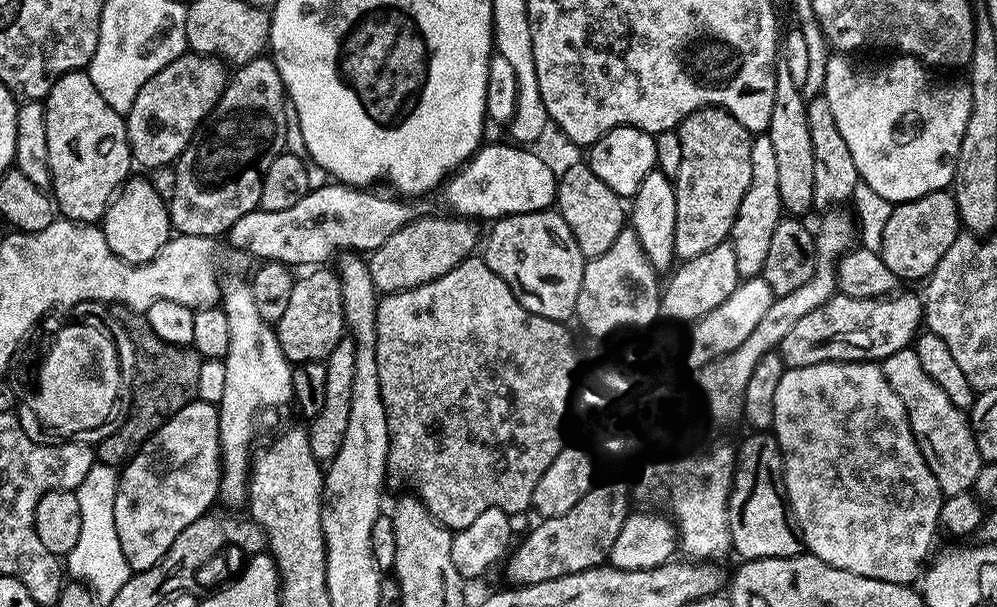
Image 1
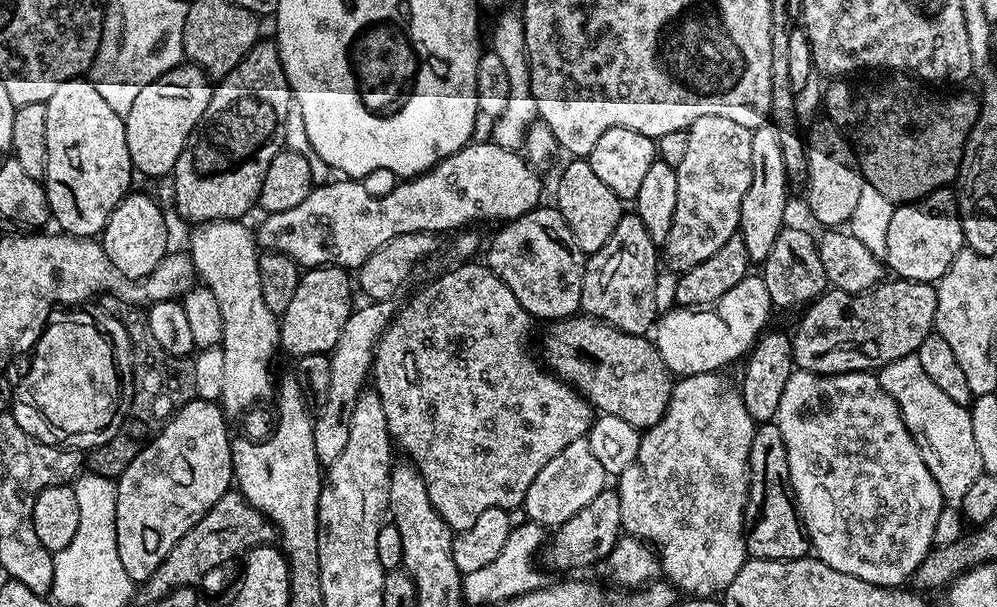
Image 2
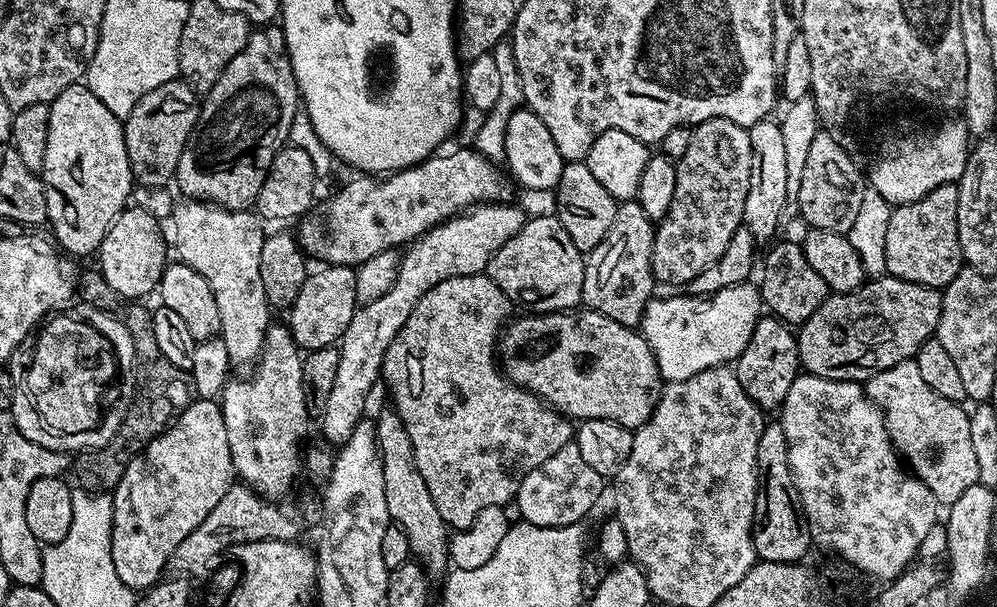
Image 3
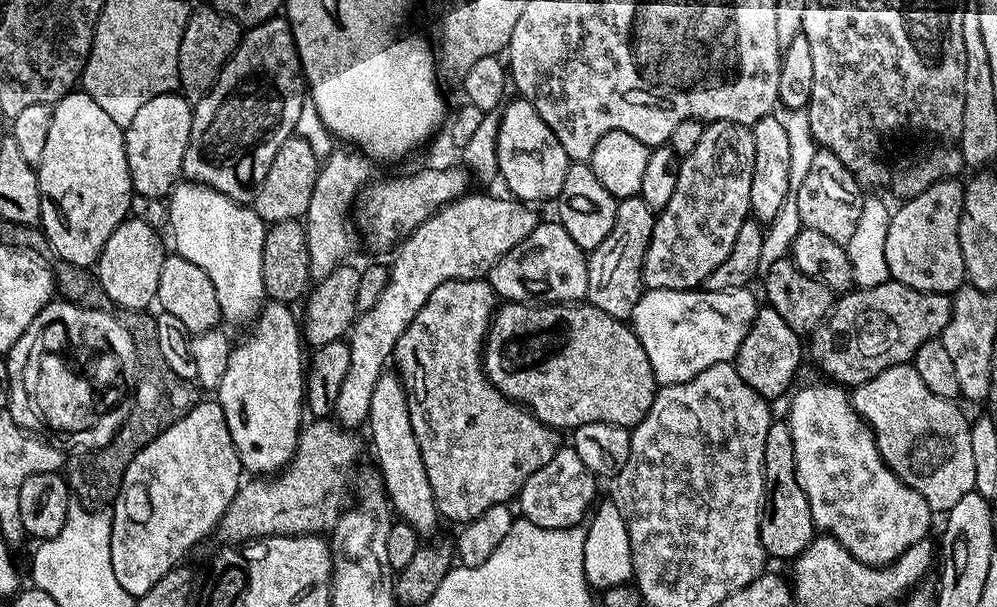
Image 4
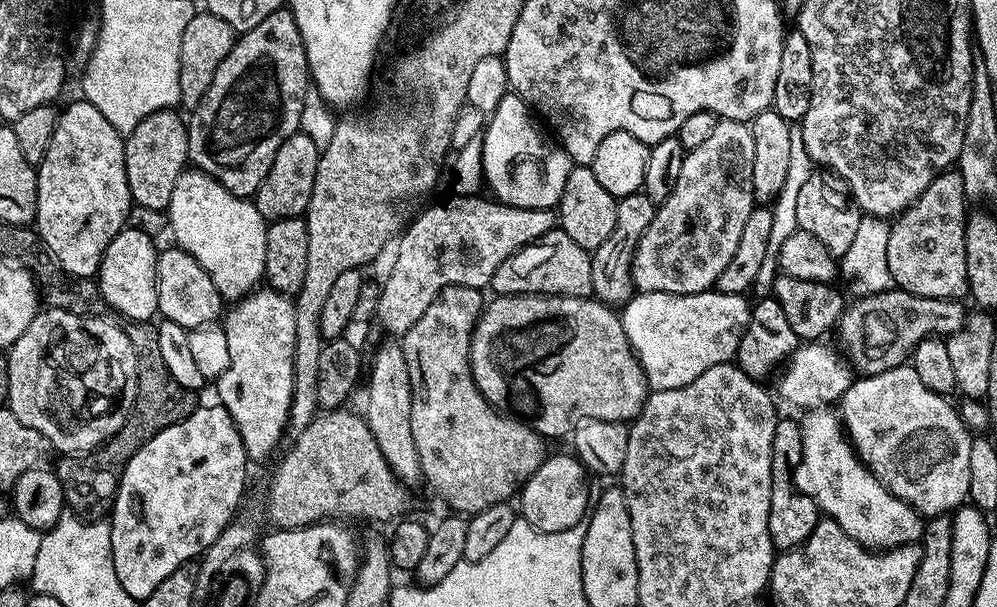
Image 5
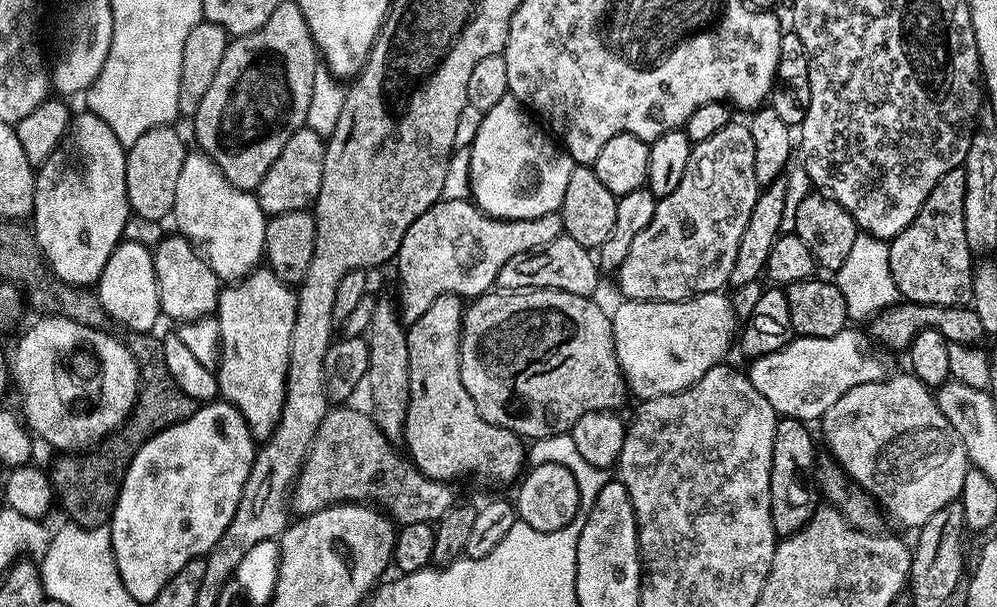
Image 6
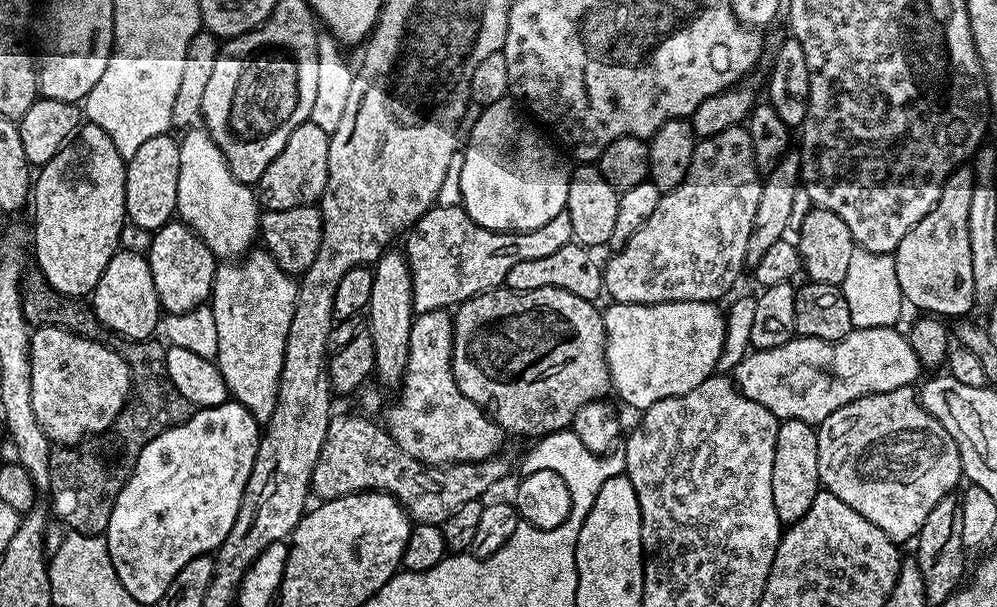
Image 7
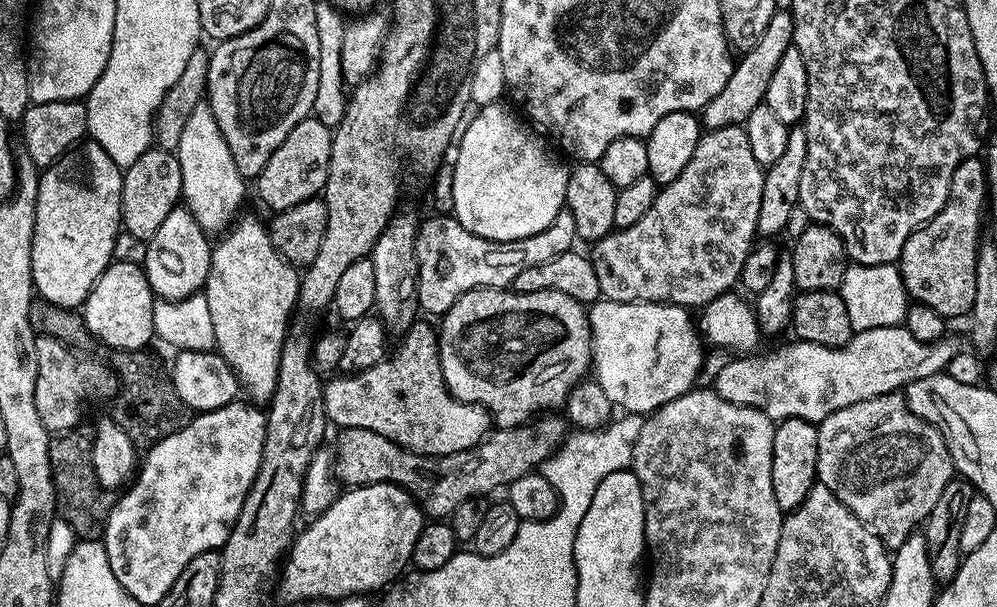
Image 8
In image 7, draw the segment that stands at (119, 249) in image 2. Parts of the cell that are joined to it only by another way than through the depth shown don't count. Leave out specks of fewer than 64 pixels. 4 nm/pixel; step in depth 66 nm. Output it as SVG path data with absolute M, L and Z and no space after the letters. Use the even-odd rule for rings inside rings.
M118 250L110 258L98 286L90 294L90 307L109 333L126 340L147 340L157 331L162 319L160 299L154 290L148 257L143 252Z

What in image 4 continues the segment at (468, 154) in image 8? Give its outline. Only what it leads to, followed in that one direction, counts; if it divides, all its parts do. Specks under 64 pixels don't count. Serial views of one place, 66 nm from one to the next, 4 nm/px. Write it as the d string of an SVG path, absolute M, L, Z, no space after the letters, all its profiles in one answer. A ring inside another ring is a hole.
M519 98L509 99L500 112L500 129L498 130L498 166L500 179L505 189L509 188L511 195L517 200L537 202L536 200L555 201L562 190L562 182L566 182L566 170L569 158L566 150L562 150L562 142L554 138L554 130L542 122L538 110L530 106L530 102Z

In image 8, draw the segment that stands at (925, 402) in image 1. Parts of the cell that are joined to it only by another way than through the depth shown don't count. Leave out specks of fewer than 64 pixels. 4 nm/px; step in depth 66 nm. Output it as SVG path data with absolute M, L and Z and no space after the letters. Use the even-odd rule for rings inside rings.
M891 392L878 398L870 398L866 402L854 402L854 406L846 406L842 410L834 410L834 414L830 414L824 420L819 421L816 475L819 483L825 484L836 495L838 502L845 504L867 528L871 528L889 550L894 550L898 546L902 546L902 542L908 537L909 532L917 526L923 525L924 521L928 519L930 510L934 510L934 502L938 502L938 498L942 498L942 490L946 490L948 483L953 480L954 469L952 455L948 453L948 443L944 441L943 434L933 424L911 412L908 403L904 401L900 392Z

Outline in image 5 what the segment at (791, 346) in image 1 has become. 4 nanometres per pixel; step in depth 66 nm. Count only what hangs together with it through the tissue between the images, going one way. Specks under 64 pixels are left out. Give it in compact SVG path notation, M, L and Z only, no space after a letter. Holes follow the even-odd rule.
M895 286L873 296L861 296L853 299L840 315L839 347L857 373L865 376L882 374L891 368L907 365L918 342L927 336L947 338L962 330L966 319L966 308L962 305L960 300L922 298Z

